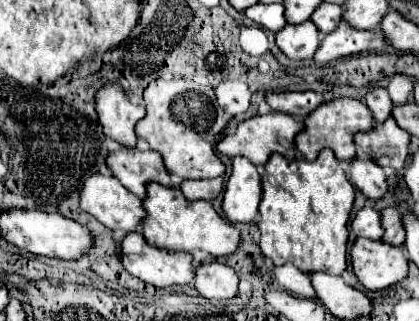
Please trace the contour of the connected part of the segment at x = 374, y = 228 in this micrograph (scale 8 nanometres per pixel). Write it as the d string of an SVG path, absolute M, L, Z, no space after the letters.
M367 204L363 210L357 212L351 228L357 236L369 238L369 240L381 240L385 234L383 224L381 224L381 212L375 210L375 206L371 204Z

